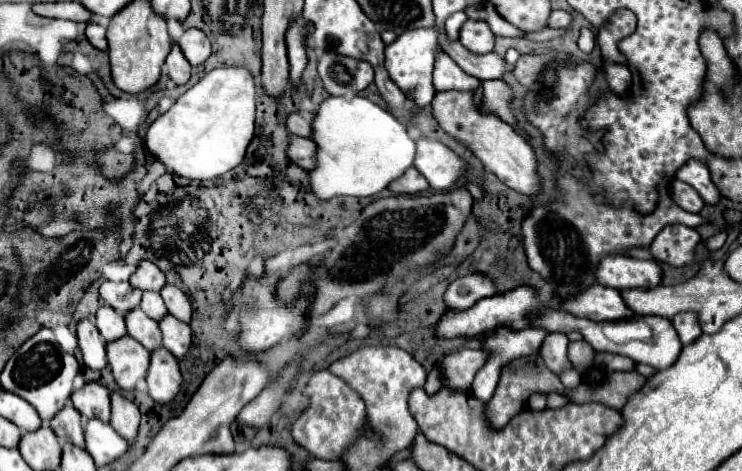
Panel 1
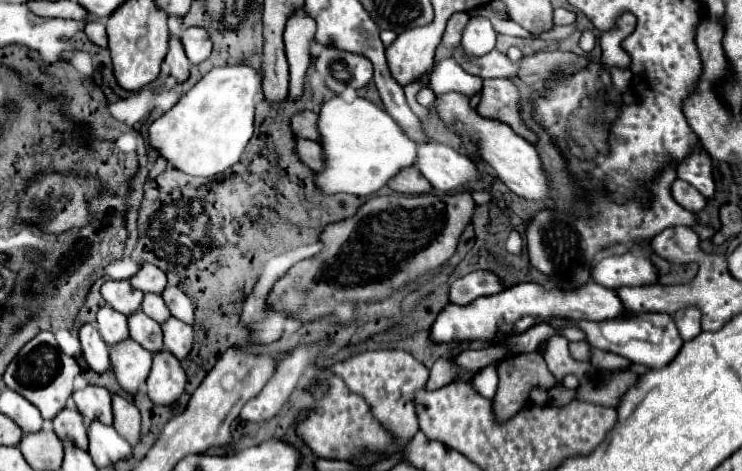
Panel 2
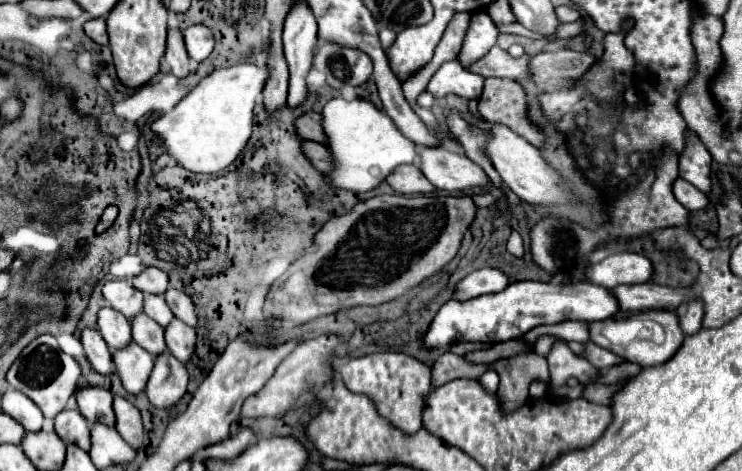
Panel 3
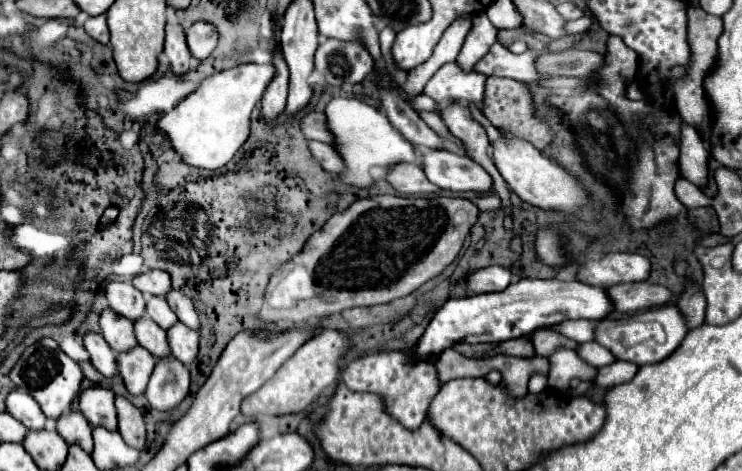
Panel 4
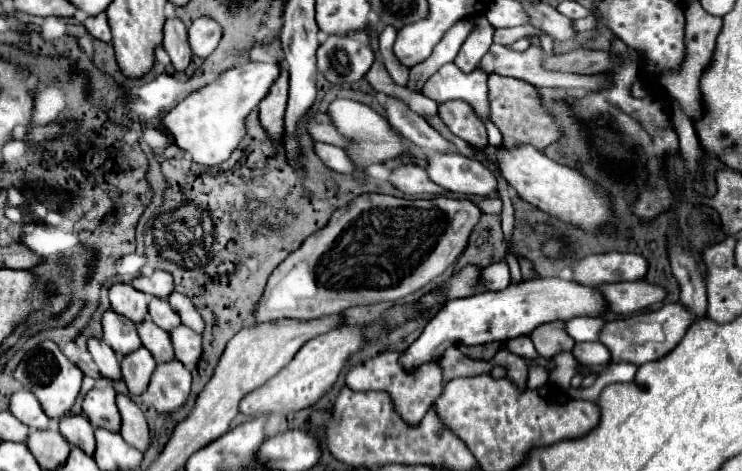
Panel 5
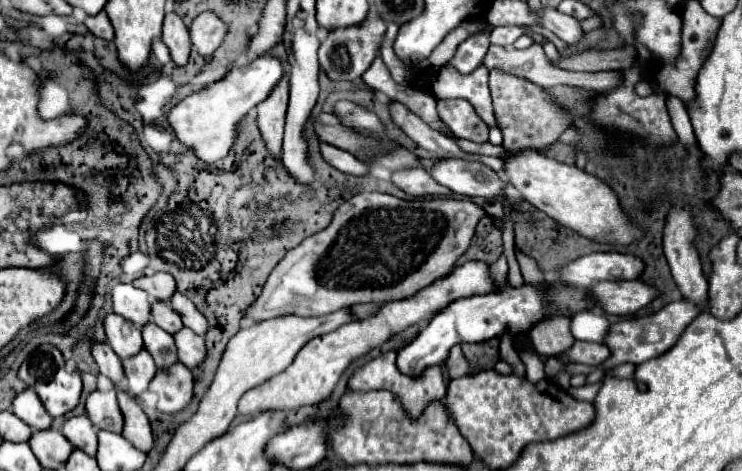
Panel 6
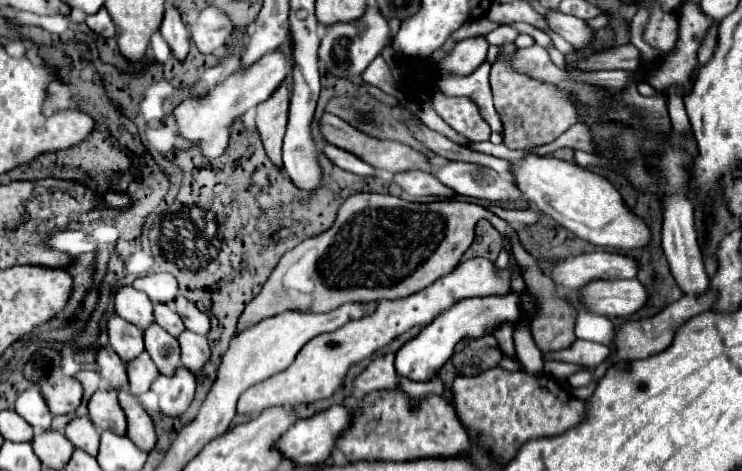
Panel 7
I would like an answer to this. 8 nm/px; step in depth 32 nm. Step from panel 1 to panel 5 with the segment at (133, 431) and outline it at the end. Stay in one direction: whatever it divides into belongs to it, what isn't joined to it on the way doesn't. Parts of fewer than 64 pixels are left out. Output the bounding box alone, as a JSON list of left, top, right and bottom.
[116,394,150,452]

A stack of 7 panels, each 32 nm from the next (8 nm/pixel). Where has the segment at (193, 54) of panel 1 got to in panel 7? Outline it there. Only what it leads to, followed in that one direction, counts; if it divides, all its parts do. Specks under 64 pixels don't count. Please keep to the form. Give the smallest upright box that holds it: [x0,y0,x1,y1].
[192,6,234,54]

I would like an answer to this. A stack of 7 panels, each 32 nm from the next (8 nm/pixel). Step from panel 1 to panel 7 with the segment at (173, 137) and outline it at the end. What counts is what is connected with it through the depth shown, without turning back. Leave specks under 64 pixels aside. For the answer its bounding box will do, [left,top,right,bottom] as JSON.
[174,50,292,158]

